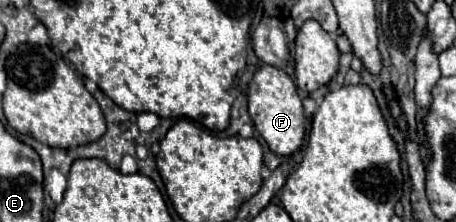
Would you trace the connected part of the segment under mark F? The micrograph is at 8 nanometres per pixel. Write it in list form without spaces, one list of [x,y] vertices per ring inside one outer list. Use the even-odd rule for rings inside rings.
[[[264,65],[256,71],[248,89],[248,111],[254,121],[254,127],[258,129],[262,139],[268,143],[272,153],[280,157],[290,157],[302,147],[306,137],[302,99],[296,91],[294,81],[282,69]]]

